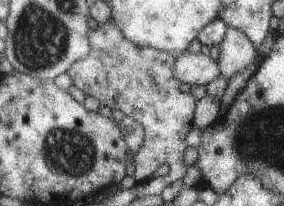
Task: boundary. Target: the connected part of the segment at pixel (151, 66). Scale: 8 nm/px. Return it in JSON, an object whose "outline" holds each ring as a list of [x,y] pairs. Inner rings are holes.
{"outline":[[[114,18],[106,24],[94,24],[94,30],[89,37],[93,46],[90,56],[74,63],[67,74],[71,77],[73,84],[86,95],[93,96],[101,105],[107,106],[112,111],[120,110],[125,114],[124,116],[135,118],[145,128],[144,142],[140,150],[131,157],[134,166],[132,175],[136,184],[147,182],[162,164],[168,164],[174,168],[176,172],[174,180],[187,176],[189,166],[186,166],[186,160],[184,160],[188,150],[186,136],[195,127],[195,108],[198,98],[192,92],[184,93],[180,90],[181,80],[178,80],[174,72],[178,54],[136,44],[123,33]]]}

